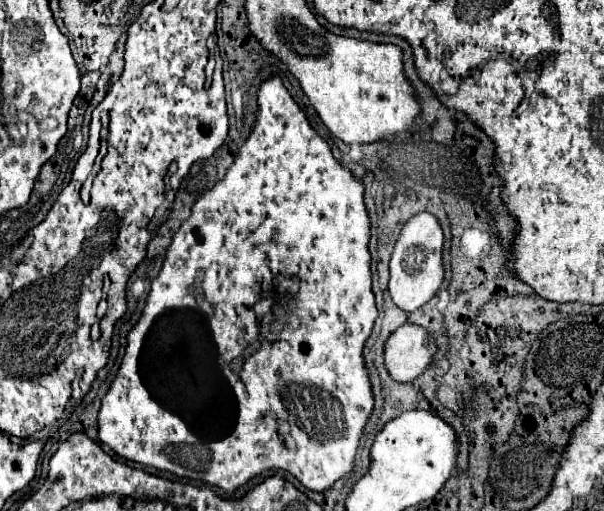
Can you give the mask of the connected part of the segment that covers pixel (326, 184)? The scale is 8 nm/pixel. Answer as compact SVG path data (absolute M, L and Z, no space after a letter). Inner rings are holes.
M280 77L266 79L258 89L258 109L256 109L256 121L254 121L252 133L238 149L234 163L228 167L224 179L220 179L210 191L206 191L194 203L190 217L174 233L172 243L166 251L164 265L158 277L152 281L144 311L138 323L126 335L128 345L126 345L124 359L120 363L120 369L108 393L102 399L102 407L98 413L98 439L126 461L154 467L158 471L168 471L178 477L202 479L210 485L224 489L230 495L238 487L246 485L252 477L262 475L264 471L276 471L276 469L284 469L292 473L310 491L318 491L318 493L328 491L338 479L346 477L352 471L360 437L374 411L372 383L370 383L366 361L364 361L364 343L372 333L374 321L378 319L376 299L372 293L372 273L370 273L372 255L370 255L368 243L370 243L370 215L364 203L364 183L348 167L344 167L340 161L334 159L330 145L322 137L318 137L316 131L310 127L306 115L290 97ZM196 275L202 275L198 283L198 295L202 303L206 303L206 309L196 299ZM279 275L284 277L296 275L296 279L302 281L300 291L287 294L287 291L279 287L280 282L277 279ZM268 290L272 290L275 294L274 304L266 317L261 320L256 319L256 315L250 311L250 305L254 305ZM287 412L286 421L290 423L290 435L296 441L296 451L290 451L290 453L288 453L284 435L280 433L276 416L276 413Z

